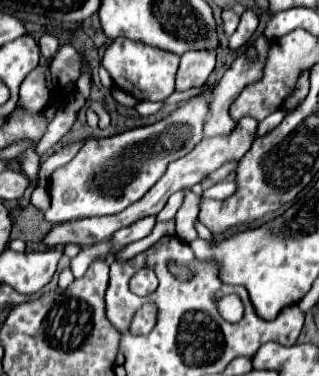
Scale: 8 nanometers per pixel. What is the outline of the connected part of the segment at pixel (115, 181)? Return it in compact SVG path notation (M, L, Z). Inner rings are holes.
M197 95L153 125L87 141L67 165L55 169L49 181L51 207L45 219L49 223L65 223L69 219L115 215L139 201L159 181L171 161L187 155L203 139L209 101L211 95Z

